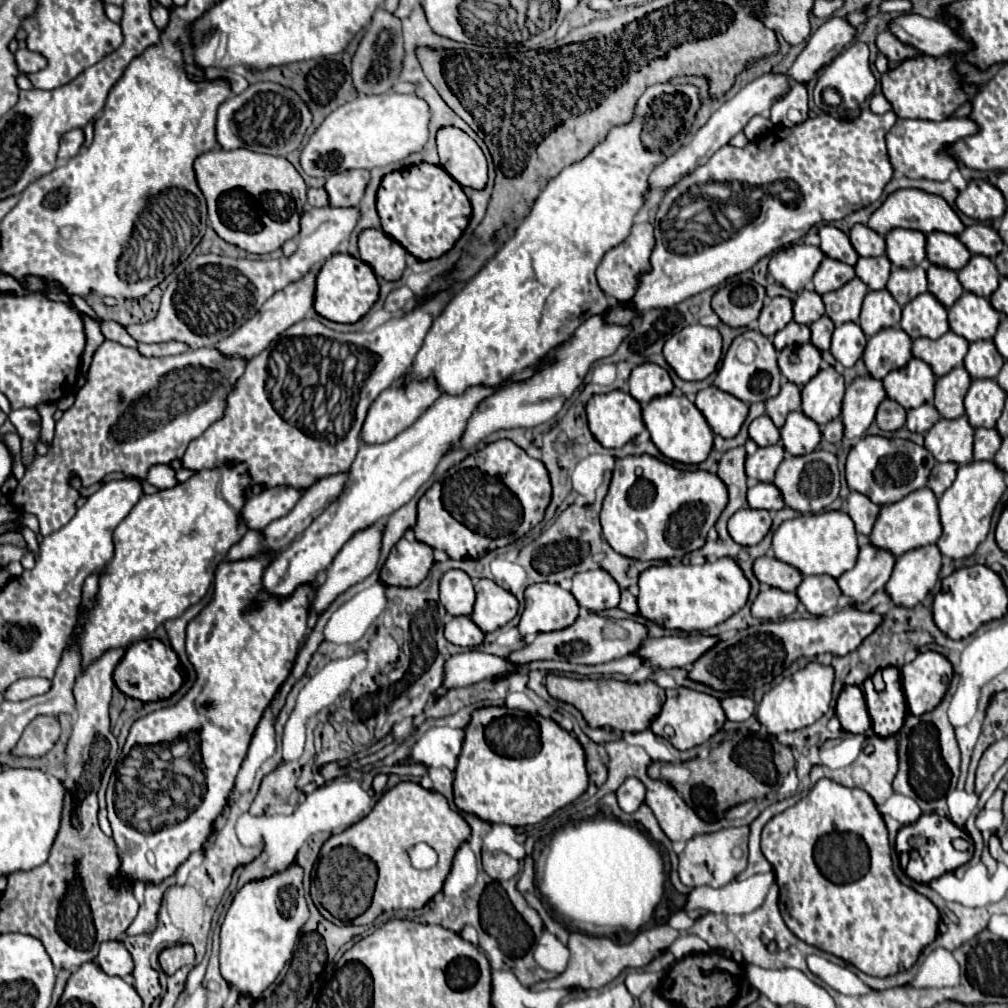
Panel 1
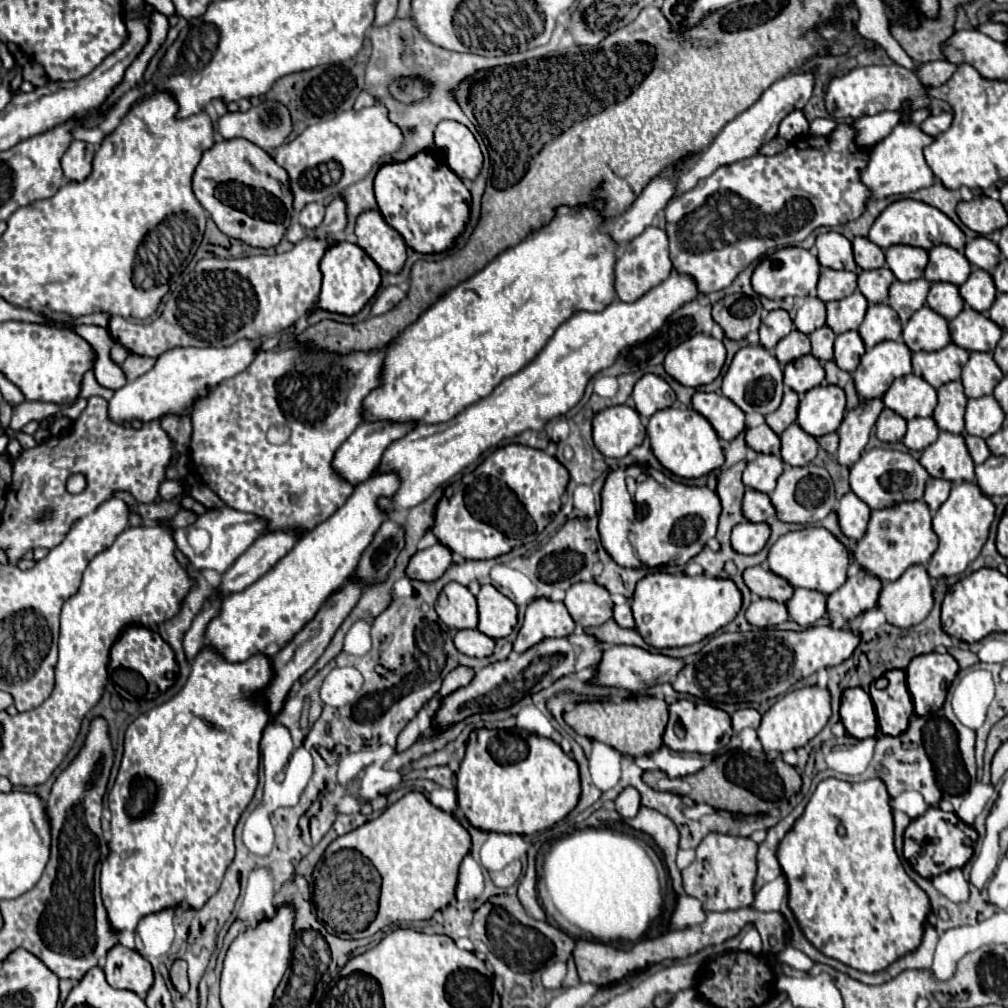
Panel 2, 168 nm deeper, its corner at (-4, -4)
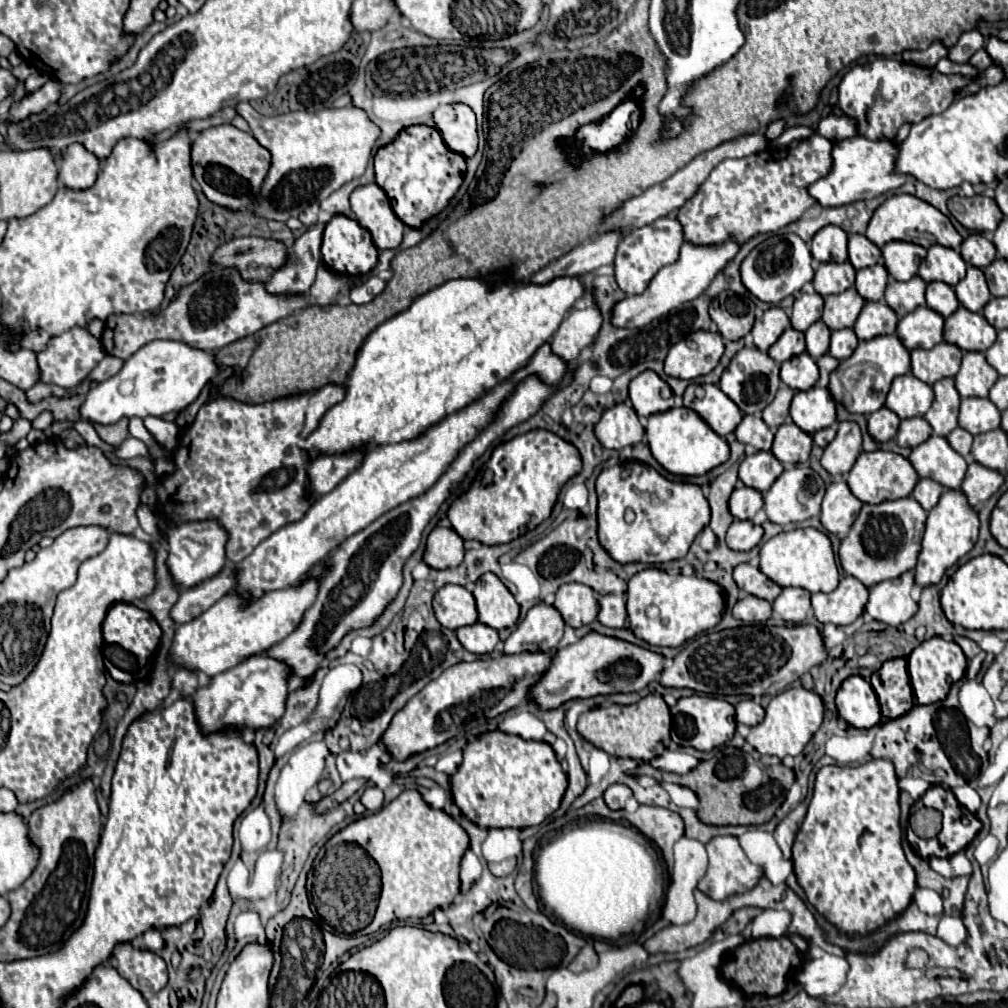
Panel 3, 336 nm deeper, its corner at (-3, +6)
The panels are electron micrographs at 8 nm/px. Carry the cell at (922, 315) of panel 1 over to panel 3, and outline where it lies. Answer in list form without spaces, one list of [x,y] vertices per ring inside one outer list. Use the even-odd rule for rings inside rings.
[[[917,306],[917,310],[899,320],[897,334],[909,350],[933,348],[943,342],[943,316],[929,306]]]

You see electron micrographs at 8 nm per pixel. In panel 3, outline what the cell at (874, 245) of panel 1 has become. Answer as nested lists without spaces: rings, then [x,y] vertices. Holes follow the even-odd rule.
[[[851,234],[849,236],[849,262],[853,268],[865,268],[873,266],[881,260],[881,250],[863,234]]]

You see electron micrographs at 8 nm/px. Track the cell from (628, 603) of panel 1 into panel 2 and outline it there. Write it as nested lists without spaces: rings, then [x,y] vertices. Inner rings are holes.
[[[628,602],[622,606],[614,606],[614,620],[622,628],[634,628],[634,618],[632,618],[632,610]]]

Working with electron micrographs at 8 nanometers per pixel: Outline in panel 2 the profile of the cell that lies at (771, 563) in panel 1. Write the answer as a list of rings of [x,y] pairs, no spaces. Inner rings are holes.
[[[752,566],[744,572],[744,582],[750,588],[752,594],[760,598],[770,598],[776,602],[788,602],[794,588],[786,584],[780,576],[774,576],[774,572],[762,568],[762,566]]]

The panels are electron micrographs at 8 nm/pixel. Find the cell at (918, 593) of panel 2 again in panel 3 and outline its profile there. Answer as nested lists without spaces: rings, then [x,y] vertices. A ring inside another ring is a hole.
[[[913,570],[901,574],[901,578],[879,582],[869,590],[869,602],[865,612],[889,626],[899,626],[907,622],[919,610],[919,604],[911,598],[913,586]]]

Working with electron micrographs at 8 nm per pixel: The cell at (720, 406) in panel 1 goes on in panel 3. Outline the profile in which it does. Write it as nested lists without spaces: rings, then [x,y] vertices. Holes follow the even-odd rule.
[[[689,384],[683,394],[683,404],[695,410],[719,436],[731,434],[743,418],[741,410],[715,384]]]

